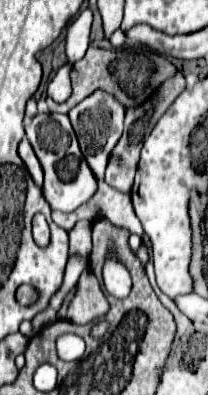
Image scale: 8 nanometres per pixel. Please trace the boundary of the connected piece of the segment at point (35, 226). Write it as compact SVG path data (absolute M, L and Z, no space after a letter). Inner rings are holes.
M42 214L34 216L32 220L32 234L34 234L34 240L38 246L46 246L46 242L50 242L50 230L48 230L48 224L46 224L46 218Z

